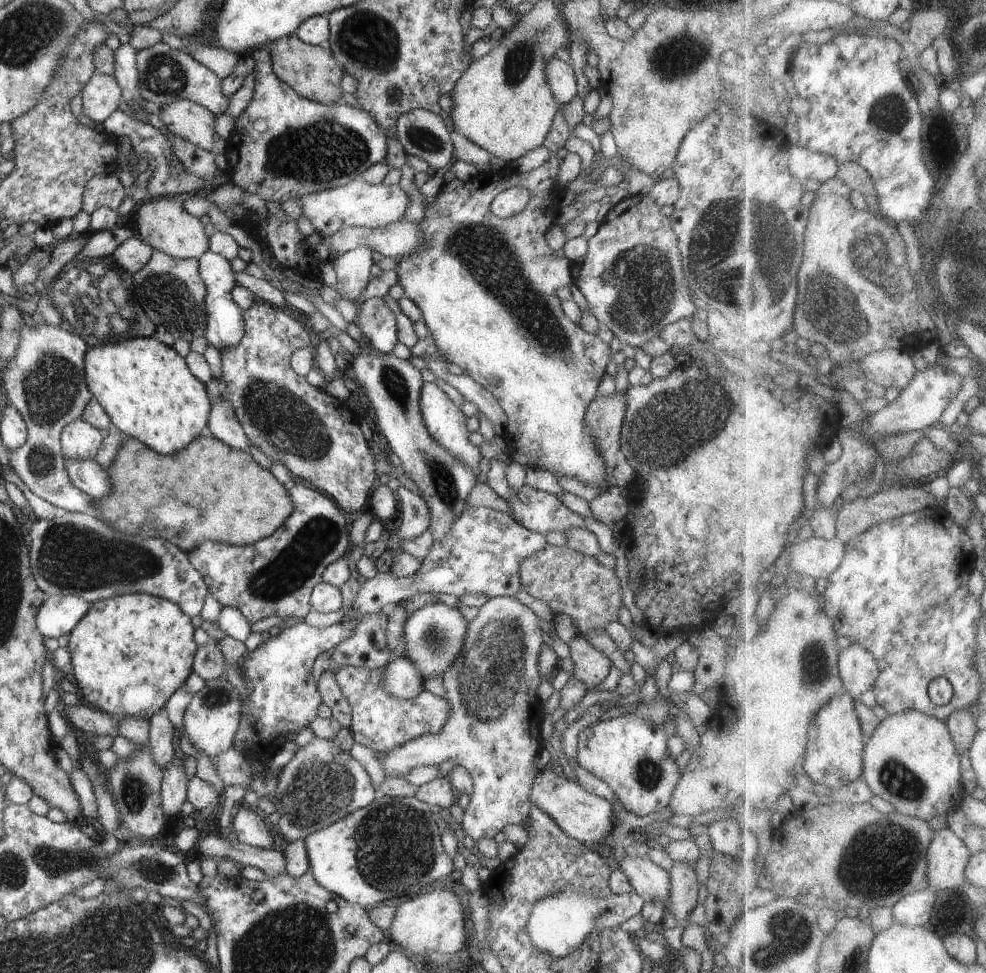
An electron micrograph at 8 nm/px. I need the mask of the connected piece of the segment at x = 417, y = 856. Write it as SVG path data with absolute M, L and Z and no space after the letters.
M378 795L377 799L368 804L368 806L354 810L354 812L350 812L348 816L344 816L344 818L340 820L335 820L334 824L304 838L303 841L304 844L306 844L306 854L308 854L308 862L310 865L309 871L312 872L318 884L322 885L322 888L325 888L328 892L340 896L340 898L352 904L359 904L367 910L389 898L419 895L421 892L438 885L446 876L455 874L453 870L453 858L450 858L450 856L446 854L446 850L444 850L440 840L441 833L436 823L437 819L438 816L432 812L432 807L429 804L419 801L416 797L387 797Z

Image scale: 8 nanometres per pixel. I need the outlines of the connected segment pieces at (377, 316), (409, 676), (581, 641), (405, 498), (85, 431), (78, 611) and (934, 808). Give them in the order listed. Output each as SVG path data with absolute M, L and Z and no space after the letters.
M371 297L364 301L360 314L356 320L358 328L364 332L366 340L373 348L390 354L398 340L398 328L396 328L396 316L384 302L384 297Z
M394 658L382 670L382 684L390 696L400 700L412 700L424 691L422 674L414 664L410 664L408 658Z
M576 636L569 643L570 658L574 662L572 678L580 680L586 690L597 688L608 676L613 663L610 658L597 650L584 637Z
M401 484L395 494L399 502L399 535L412 542L428 530L432 514L426 506L426 501L404 485Z
M85 420L70 422L61 432L63 457L66 460L94 460L106 435L106 432L94 428Z
M49 596L36 614L36 626L43 638L60 638L70 632L88 610L90 602L76 596Z
M916 709L889 715L868 740L865 760L865 779L898 814L929 821L964 805L967 794L962 782L962 752L944 720Z

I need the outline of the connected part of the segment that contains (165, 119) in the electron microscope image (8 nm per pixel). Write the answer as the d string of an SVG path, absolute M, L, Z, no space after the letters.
M188 99L160 106L159 118L173 134L198 144L213 155L225 154L226 143L214 132L214 118L207 108Z

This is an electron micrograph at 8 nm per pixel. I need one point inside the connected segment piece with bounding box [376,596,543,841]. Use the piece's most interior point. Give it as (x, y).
(493, 731)

